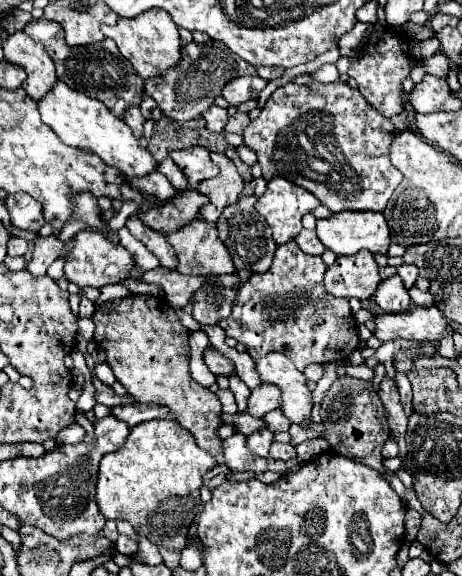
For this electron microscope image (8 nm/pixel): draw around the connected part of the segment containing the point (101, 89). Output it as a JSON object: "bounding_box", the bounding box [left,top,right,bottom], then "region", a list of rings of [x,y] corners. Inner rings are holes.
{"bounding_box":[24,18,144,116],"region":[[[46,18],[40,20],[32,20],[26,24],[24,32],[34,40],[44,44],[46,52],[50,54],[50,58],[56,64],[56,74],[62,82],[66,82],[70,88],[84,92],[90,98],[98,98],[102,100],[116,116],[124,116],[128,106],[140,106],[142,104],[142,96],[144,96],[144,80],[134,74],[134,68],[130,62],[126,62],[126,58],[122,60],[122,54],[118,52],[116,44],[106,38],[102,42],[96,44],[88,44],[88,46],[76,46],[70,48],[64,38],[56,38],[52,40],[52,22]]]}

